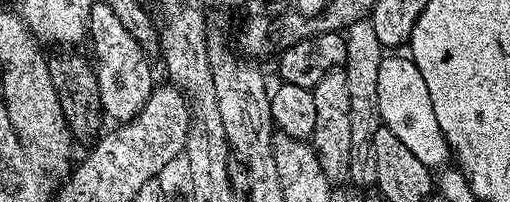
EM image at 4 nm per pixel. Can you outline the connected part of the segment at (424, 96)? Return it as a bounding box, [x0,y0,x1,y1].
[379,52,451,168]

